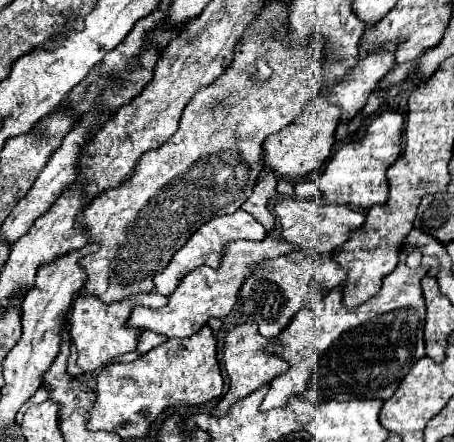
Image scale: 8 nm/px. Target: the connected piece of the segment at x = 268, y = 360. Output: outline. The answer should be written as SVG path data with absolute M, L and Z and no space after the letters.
M256 323L238 325L238 327L234 327L234 329L226 335L226 339L224 339L224 349L222 349L222 359L224 359L224 369L226 369L226 373L228 373L228 377L230 377L230 389L228 389L228 393L220 399L220 403L216 405L214 413L228 413L228 409L230 409L236 401L240 401L242 397L248 397L250 393L254 393L254 391L260 389L262 385L270 383L276 375L280 375L280 373L284 373L284 371L288 369L288 363L286 363L284 359L280 359L278 355L266 351L268 343L270 343L270 339L266 339L264 335L258 333L258 325L256 325Z

